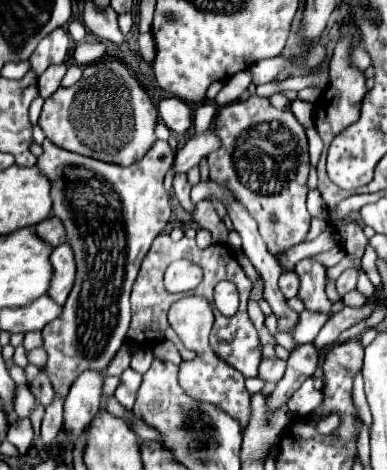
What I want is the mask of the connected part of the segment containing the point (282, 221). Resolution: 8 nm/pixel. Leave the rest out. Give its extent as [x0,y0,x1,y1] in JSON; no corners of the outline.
[208,96,310,256]

